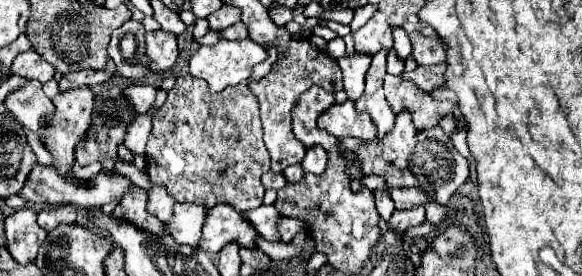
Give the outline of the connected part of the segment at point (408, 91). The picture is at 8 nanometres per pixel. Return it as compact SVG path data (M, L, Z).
M385 75L385 97L395 113L407 109L413 115L415 127L421 131L437 127L445 115L439 101L421 91L415 83L395 75Z

